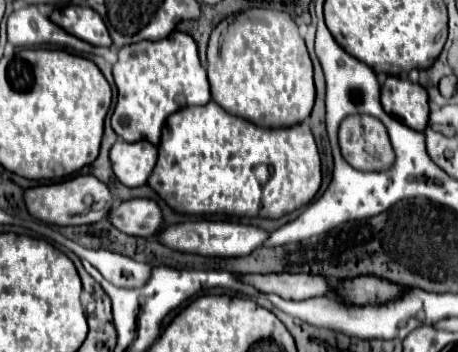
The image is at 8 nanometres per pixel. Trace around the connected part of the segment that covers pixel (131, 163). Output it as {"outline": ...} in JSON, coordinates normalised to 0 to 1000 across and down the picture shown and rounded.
{"outline":[[[255,401],[242,423],[242,469],[255,509],[277,531],[308,531],[321,520],[343,463],[343,418],[325,401]]]}

